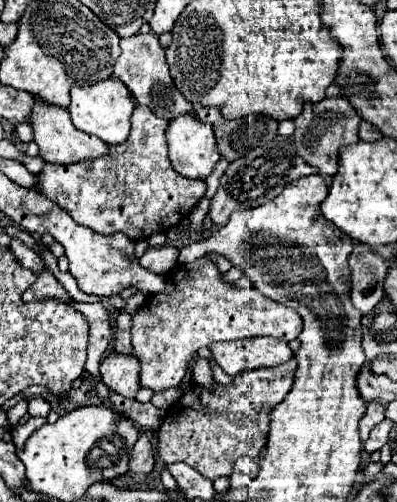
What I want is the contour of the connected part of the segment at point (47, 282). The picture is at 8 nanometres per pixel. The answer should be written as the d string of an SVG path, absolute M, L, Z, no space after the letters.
M44 270L44 274L40 274L38 280L22 294L22 302L34 302L34 300L40 300L40 298L56 298L60 302L70 302L70 294L52 276L50 270Z

